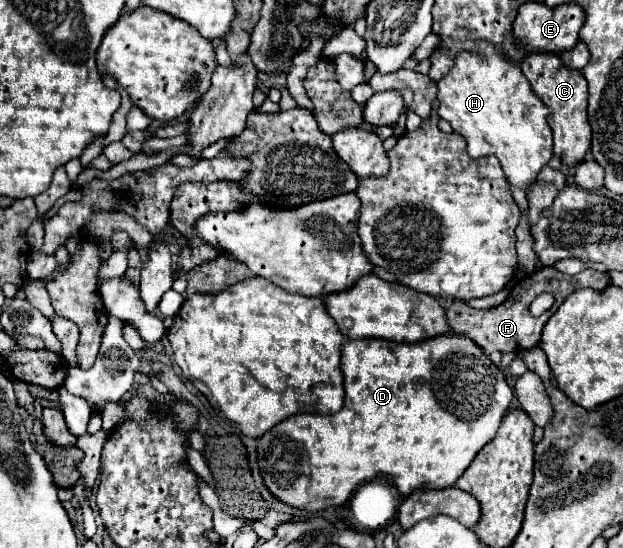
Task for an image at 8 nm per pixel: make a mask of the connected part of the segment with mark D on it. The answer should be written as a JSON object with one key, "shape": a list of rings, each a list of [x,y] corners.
{"shape":[[[444,333],[444,335],[436,335],[436,337],[432,337],[428,341],[420,341],[420,343],[396,343],[396,341],[386,341],[386,339],[350,339],[342,347],[342,373],[344,373],[344,387],[346,387],[346,403],[336,415],[298,413],[294,417],[288,417],[280,425],[272,427],[268,433],[264,433],[258,439],[258,465],[262,471],[264,483],[272,491],[272,495],[276,495],[280,501],[284,501],[288,505],[294,505],[294,507],[300,507],[306,511],[320,511],[330,505],[342,505],[352,497],[352,493],[358,489],[358,485],[362,485],[370,479],[376,479],[378,475],[394,475],[392,483],[398,489],[398,493],[402,493],[404,497],[420,487],[436,487],[436,489],[450,487],[464,473],[464,469],[472,463],[476,453],[496,435],[496,431],[510,407],[510,401],[514,397],[514,391],[506,383],[504,371],[492,363],[492,359],[484,353],[484,349],[480,349],[480,345],[474,345],[472,339],[468,339],[460,333]]]}

